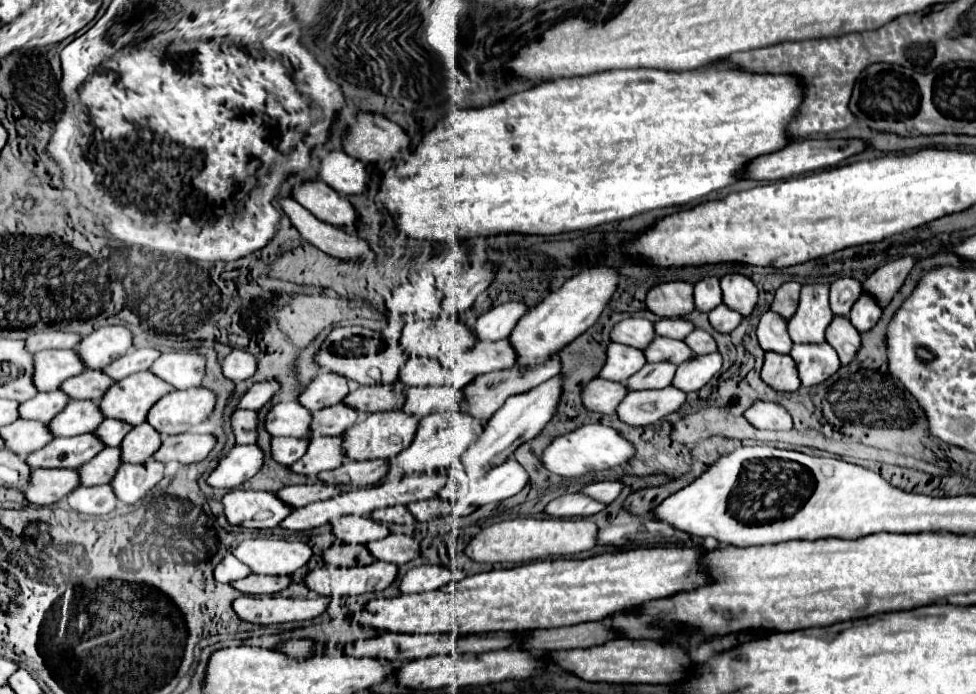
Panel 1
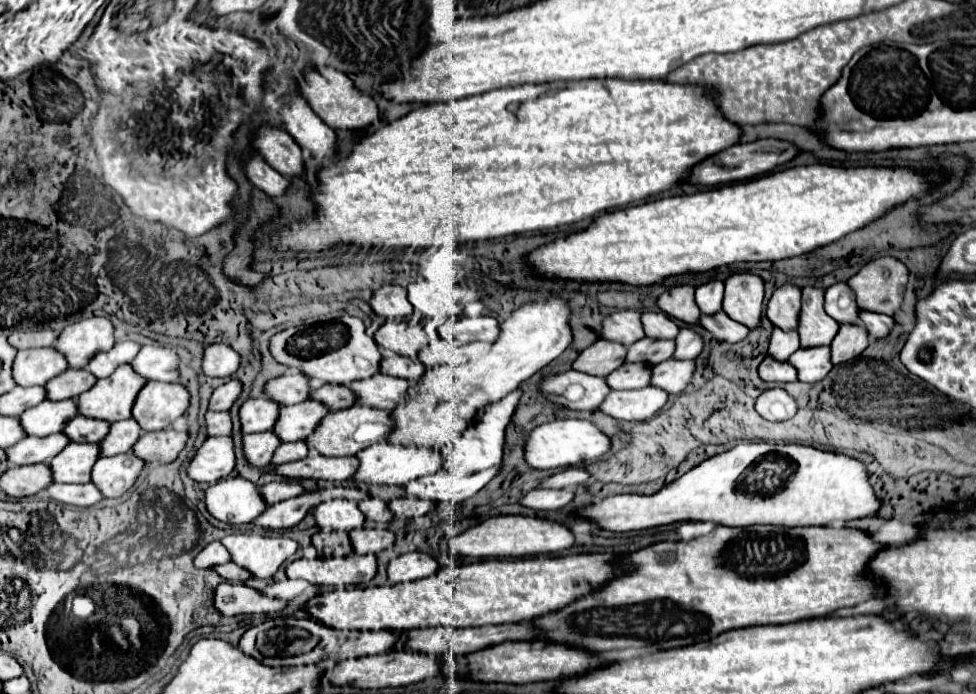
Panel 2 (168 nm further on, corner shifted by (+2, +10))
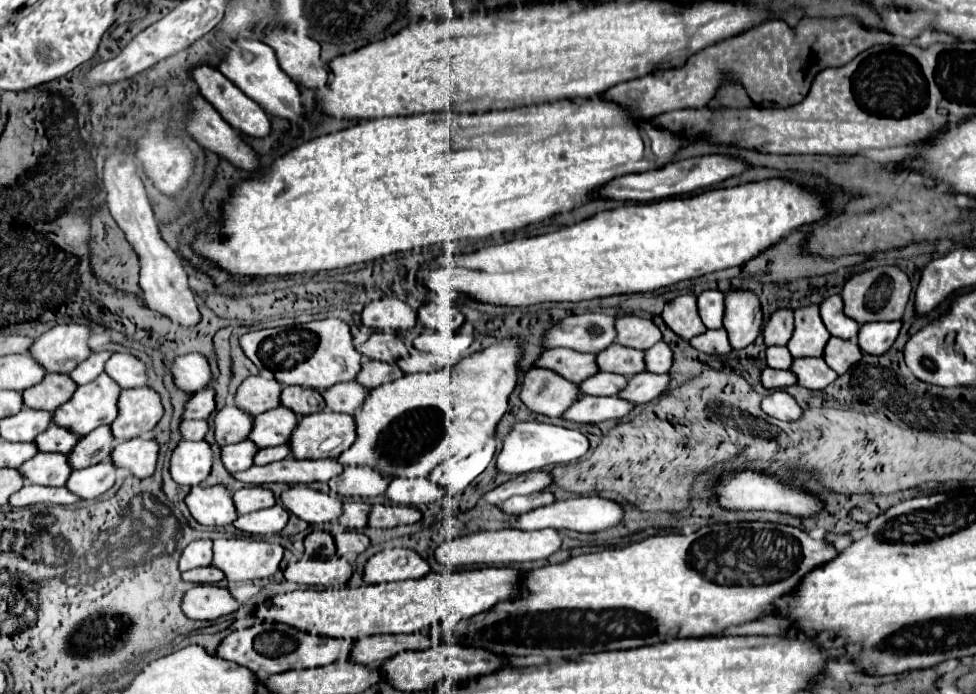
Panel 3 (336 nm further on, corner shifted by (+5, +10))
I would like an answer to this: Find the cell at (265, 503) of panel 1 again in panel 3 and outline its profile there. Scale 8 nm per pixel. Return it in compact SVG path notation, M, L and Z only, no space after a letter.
M224 485L192 487L184 503L200 525L228 525L238 517L232 495Z

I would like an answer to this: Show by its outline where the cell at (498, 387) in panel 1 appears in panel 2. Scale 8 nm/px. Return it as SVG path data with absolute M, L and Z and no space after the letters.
M515 389L511 391L507 397L499 399L499 401L493 401L493 403L487 403L487 407L483 407L483 411L479 411L473 419L473 423L461 433L461 439L459 439L459 453L465 451L465 459L461 459L461 463L457 463L455 457L447 455L445 453L445 465L443 469L447 471L453 471L453 473L475 473L475 471L481 471L481 469L487 469L487 467L493 467L495 463L501 463L501 455L503 455L503 435L505 435L505 427L521 399L523 391L521 389Z

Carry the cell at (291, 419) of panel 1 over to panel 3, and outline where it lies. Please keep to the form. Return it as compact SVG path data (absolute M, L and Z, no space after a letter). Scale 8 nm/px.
M224 405L214 415L214 439L220 447L244 441L248 427L252 427L252 419L248 419L242 411L236 411L232 405Z

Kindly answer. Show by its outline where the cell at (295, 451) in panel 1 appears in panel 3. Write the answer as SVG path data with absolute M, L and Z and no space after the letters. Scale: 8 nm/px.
M250 439L246 441L240 441L236 445L226 445L222 449L222 463L224 467L230 471L230 473L236 473L236 471L244 471L252 465L252 455L256 453L258 449L254 447L254 443Z

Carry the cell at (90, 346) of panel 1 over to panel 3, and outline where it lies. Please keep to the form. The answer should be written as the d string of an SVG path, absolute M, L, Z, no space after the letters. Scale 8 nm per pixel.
M86 325L52 327L52 331L34 339L30 355L48 373L70 373L90 355L88 337L90 329Z

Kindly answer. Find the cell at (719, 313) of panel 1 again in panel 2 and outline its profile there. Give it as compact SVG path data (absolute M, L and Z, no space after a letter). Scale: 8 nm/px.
M717 311L715 315L701 315L699 323L707 331L711 331L717 339L729 341L729 343L737 343L737 341L745 339L747 333L749 333L749 327L747 325L741 325L735 319L731 321L725 311Z

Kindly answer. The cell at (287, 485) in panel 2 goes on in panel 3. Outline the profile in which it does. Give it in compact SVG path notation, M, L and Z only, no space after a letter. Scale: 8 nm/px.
M244 487L232 493L232 501L234 507L240 515L244 513L252 513L252 511L260 511L266 507L272 507L276 503L272 491L264 489L264 487Z

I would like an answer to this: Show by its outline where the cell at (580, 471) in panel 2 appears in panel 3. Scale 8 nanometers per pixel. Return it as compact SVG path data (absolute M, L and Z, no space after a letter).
M532 471L532 473L522 473L502 485L498 485L496 489L488 491L484 495L484 501L490 505L500 505L502 501L514 497L514 495L528 495L528 493L536 493L542 491L546 487L552 485L552 477L548 471Z

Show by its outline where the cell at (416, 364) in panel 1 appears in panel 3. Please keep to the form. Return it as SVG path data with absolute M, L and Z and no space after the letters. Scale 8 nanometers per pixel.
M362 359L362 369L356 375L356 383L360 383L366 389L374 389L382 383L400 379L404 373L398 371L398 367L394 363L384 363L384 361L370 361L370 359Z

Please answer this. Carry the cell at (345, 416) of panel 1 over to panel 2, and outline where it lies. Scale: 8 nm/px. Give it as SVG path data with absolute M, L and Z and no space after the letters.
M307 399L291 407L281 407L275 433L283 441L305 441L329 413L331 409L315 399Z

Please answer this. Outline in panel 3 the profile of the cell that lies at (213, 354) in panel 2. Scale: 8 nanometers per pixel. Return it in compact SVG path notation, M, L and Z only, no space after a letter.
M198 353L174 357L170 365L170 373L174 377L174 385L184 391L186 395L192 395L200 389L208 387L210 381L210 365L206 357Z

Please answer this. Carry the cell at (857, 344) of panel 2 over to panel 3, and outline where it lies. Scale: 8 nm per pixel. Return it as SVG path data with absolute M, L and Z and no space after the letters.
M830 339L824 351L824 361L838 373L844 375L854 363L862 359L862 351L856 341L842 341L842 339Z

